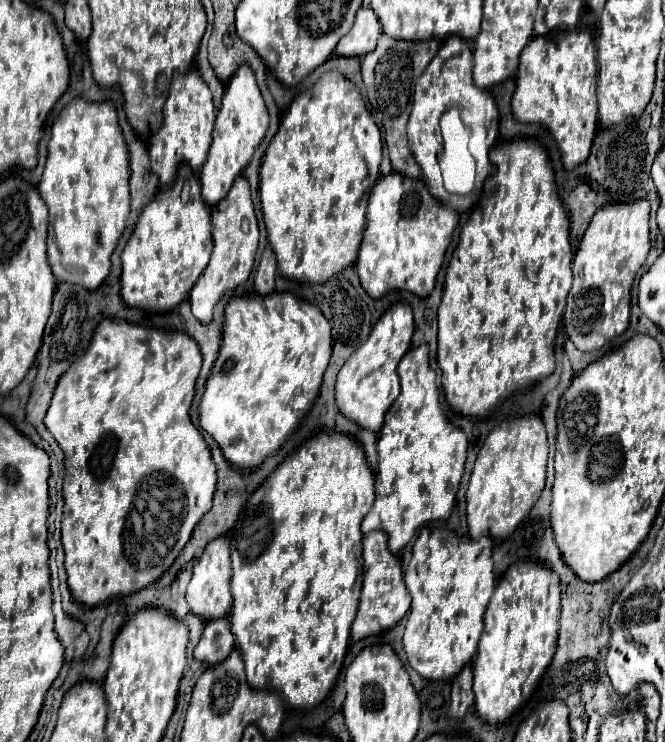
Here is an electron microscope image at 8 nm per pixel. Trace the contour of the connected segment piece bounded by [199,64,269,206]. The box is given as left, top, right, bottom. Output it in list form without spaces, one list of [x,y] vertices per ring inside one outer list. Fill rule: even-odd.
[[[243,64],[233,74],[233,80],[229,80],[229,84],[225,86],[223,104],[221,104],[217,120],[215,120],[213,144],[211,144],[207,162],[203,164],[203,168],[199,172],[201,194],[209,206],[219,204],[221,198],[225,198],[225,194],[233,186],[235,178],[239,178],[243,174],[243,170],[247,168],[247,164],[253,158],[255,148],[265,138],[267,126],[269,126],[269,112],[267,112],[265,100],[257,88],[257,82],[255,82],[251,68],[247,64]]]

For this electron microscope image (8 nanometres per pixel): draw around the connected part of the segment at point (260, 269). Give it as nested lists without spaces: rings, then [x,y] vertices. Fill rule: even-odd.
[[[265,250],[255,272],[255,288],[261,296],[267,296],[275,290],[275,274],[277,274],[275,254],[273,250]]]

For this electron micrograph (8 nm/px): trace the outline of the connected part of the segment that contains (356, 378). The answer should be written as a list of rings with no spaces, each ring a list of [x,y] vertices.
[[[395,304],[391,306],[381,320],[373,326],[369,340],[353,352],[353,356],[343,364],[337,384],[335,384],[335,398],[339,412],[359,424],[361,428],[369,428],[371,432],[379,432],[385,420],[385,412],[399,396],[399,376],[397,364],[411,348],[413,336],[413,310],[409,304]]]

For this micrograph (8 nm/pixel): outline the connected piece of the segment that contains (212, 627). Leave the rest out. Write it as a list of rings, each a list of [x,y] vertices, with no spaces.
[[[227,618],[211,620],[205,624],[203,636],[195,648],[195,658],[207,664],[217,664],[225,660],[235,650],[235,636]]]

